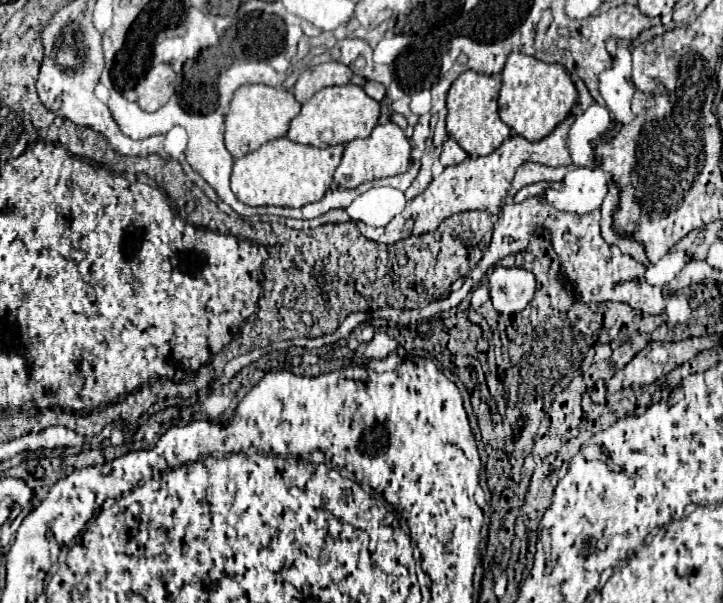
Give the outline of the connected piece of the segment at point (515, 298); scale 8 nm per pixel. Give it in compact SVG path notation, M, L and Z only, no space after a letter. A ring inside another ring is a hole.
M496 266L490 274L490 298L500 314L514 314L528 306L536 292L536 278L526 268Z

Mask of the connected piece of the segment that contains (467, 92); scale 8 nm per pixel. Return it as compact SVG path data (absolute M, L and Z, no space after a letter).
M472 70L460 74L448 90L446 130L474 158L494 152L502 144L502 140L510 136L510 128L498 118L498 104L496 104L498 92L500 92L500 78L476 74Z

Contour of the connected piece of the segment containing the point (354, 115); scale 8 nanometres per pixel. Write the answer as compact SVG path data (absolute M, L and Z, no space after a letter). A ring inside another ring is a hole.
M328 86L316 92L300 110L300 114L290 122L288 138L298 144L308 144L316 148L346 144L356 138L368 138L380 116L380 104L366 96L360 86Z

